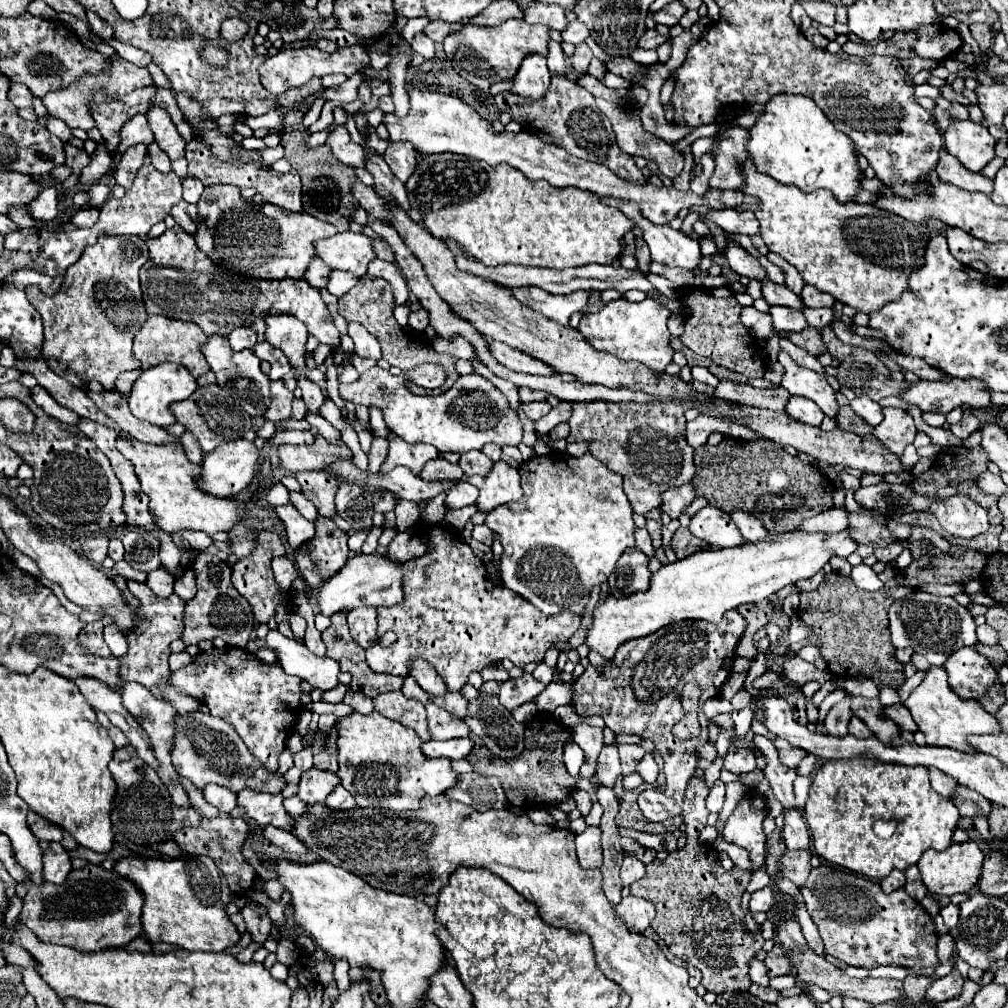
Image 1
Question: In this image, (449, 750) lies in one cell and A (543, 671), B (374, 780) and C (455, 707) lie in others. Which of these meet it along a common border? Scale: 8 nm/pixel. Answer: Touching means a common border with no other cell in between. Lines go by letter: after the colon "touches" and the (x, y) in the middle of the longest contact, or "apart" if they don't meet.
A: apart
B: touches (429, 756)
C: apart

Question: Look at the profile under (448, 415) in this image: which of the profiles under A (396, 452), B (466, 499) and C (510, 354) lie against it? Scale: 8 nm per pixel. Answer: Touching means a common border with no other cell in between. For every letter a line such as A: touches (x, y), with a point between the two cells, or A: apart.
A: touches (418, 442)
B: apart
C: apart

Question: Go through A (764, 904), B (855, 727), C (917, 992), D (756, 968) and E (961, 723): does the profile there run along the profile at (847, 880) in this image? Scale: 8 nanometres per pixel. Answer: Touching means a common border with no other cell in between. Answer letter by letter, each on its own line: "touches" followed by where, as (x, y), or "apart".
A: apart
B: apart
C: touches (926, 976)
D: apart
E: apart

